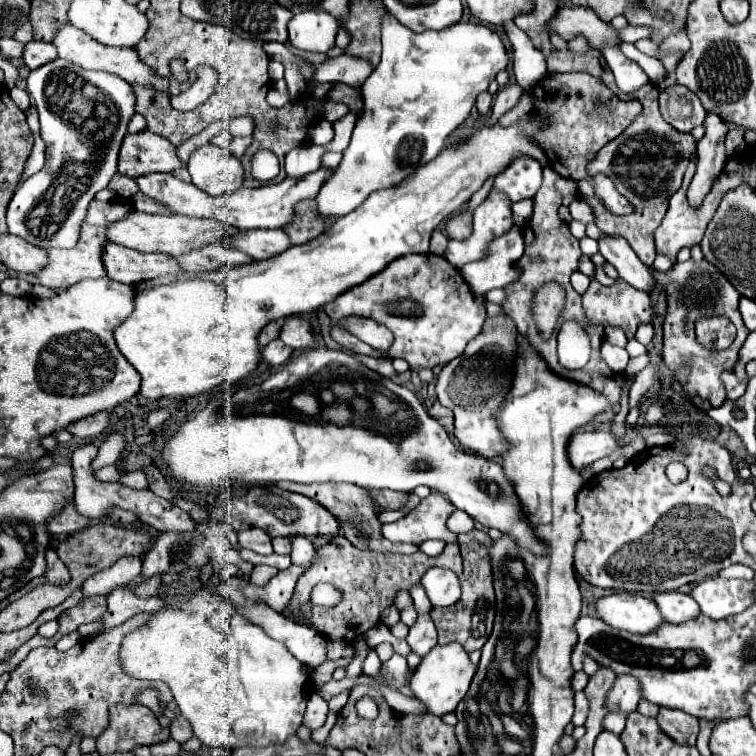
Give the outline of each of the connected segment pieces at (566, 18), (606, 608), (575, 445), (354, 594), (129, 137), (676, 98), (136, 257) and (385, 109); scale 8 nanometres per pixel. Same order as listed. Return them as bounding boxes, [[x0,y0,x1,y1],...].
[[548,6,620,48],[596,592,662,634],[568,430,622,470],[292,536,462,642],[118,130,180,178],[660,84,706,132],[102,242,182,284],[316,14,508,220]]

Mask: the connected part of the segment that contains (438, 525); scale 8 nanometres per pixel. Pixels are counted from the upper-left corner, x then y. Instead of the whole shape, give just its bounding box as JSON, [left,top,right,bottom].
[382,494,456,544]

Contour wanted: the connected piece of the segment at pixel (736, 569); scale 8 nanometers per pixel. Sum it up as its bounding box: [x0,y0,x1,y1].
[720,564,754,580]

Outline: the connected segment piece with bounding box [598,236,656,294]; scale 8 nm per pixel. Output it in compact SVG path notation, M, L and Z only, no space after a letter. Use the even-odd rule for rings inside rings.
M604 236L602 240L598 240L600 244L600 254L606 258L606 262L610 262L616 270L618 276L628 282L630 286L634 286L636 290L642 292L652 292L652 288L656 286L656 280L650 272L650 266L646 266L636 252L630 248L630 244L620 238L620 236Z

